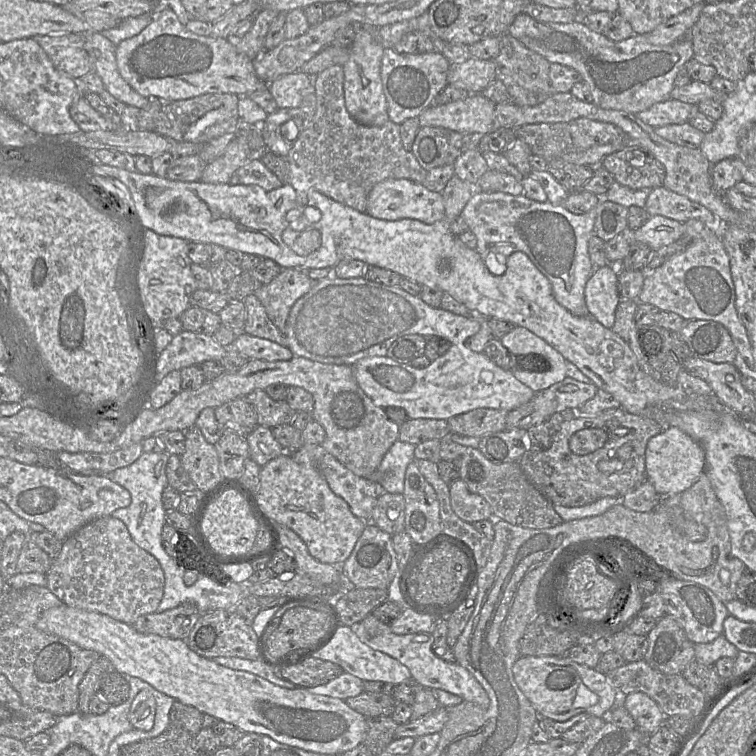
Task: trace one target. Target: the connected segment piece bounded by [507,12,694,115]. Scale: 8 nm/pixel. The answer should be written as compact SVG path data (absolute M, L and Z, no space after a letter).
M525 12L516 16L507 32L550 63L559 63L578 71L589 85L595 105L634 115L670 99L678 72L694 57L689 35L670 45L653 45L646 35L641 34L613 41L578 21L539 22Z

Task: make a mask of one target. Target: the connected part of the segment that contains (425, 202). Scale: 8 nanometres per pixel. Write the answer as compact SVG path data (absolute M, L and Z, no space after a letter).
M386 179L377 183L369 192L365 213L388 221L409 218L433 224L444 218L445 206L441 192L430 191L423 184L409 179Z

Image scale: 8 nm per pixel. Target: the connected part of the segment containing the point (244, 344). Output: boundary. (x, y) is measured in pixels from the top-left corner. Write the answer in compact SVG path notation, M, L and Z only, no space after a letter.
M243 331L237 333L234 345L248 360L282 361L293 357L293 353L287 346L282 346L268 339L252 336Z

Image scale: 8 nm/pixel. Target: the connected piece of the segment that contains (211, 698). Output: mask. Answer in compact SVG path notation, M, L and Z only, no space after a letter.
M67 605L44 611L37 622L37 628L48 634L64 638L80 648L97 652L100 656L107 658L119 674L139 678L176 701L195 707L202 714L208 714L218 720L231 723L245 733L268 735L282 744L315 753L334 755L341 755L355 748L363 743L366 736L367 718L350 708L345 700L313 694L305 687L284 688L248 671L222 666L212 659L202 657L192 651L185 640L142 634L137 632L132 625L107 615Z

